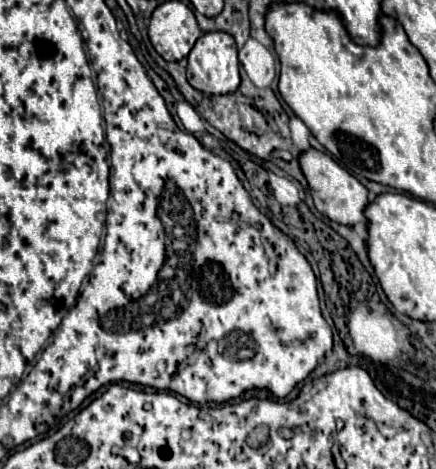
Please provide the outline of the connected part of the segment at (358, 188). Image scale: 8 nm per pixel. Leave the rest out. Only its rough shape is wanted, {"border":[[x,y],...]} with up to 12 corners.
{"border":[[328,154],[300,156],[318,212],[344,226],[368,222],[360,184]]}

